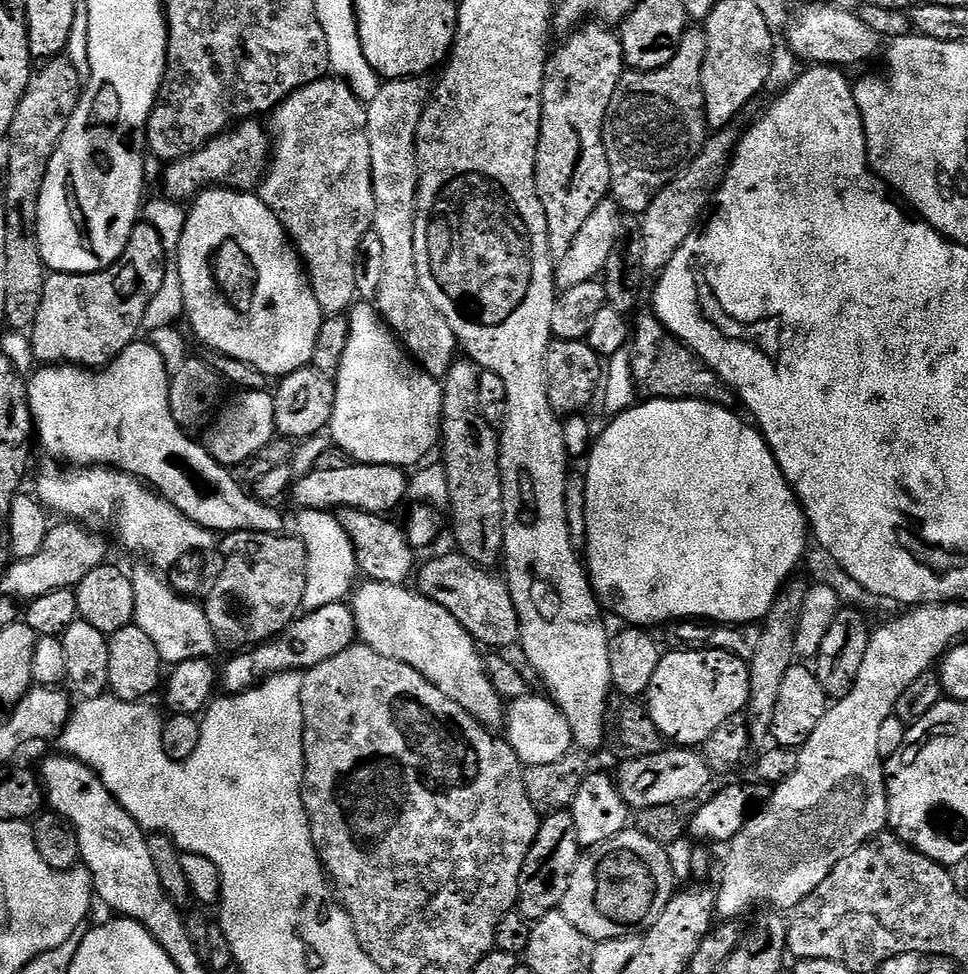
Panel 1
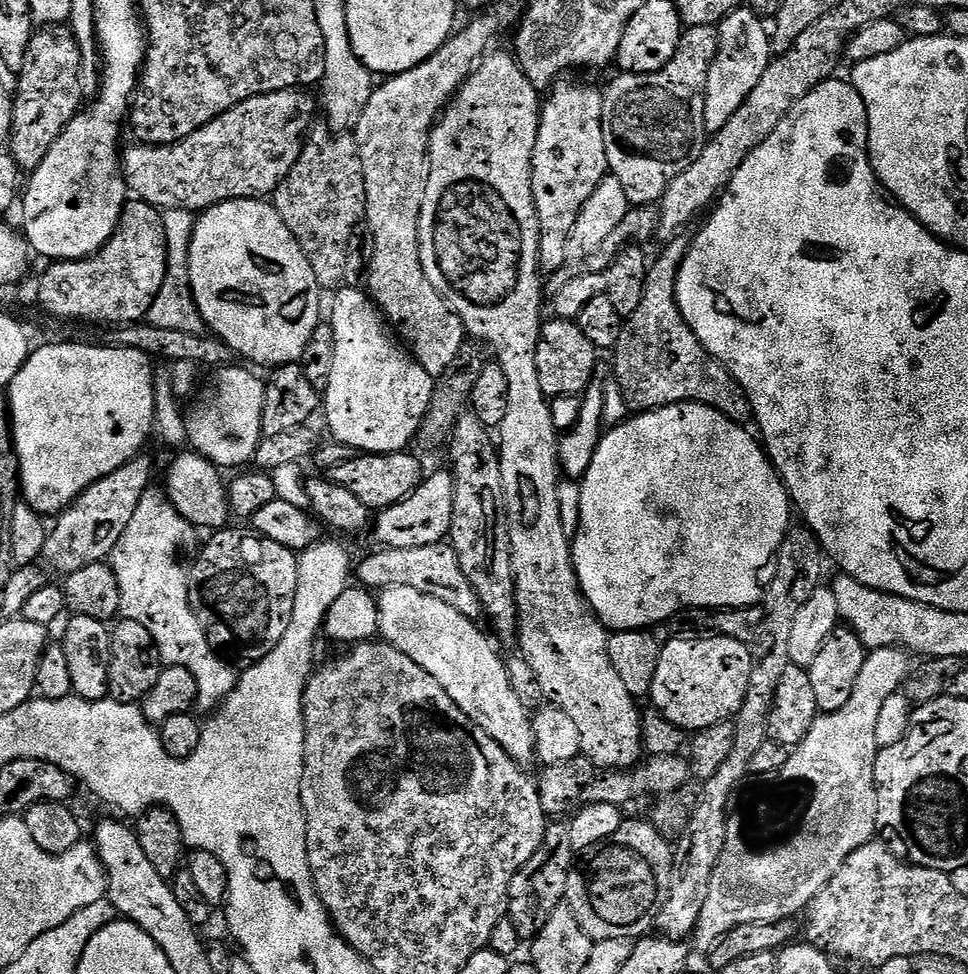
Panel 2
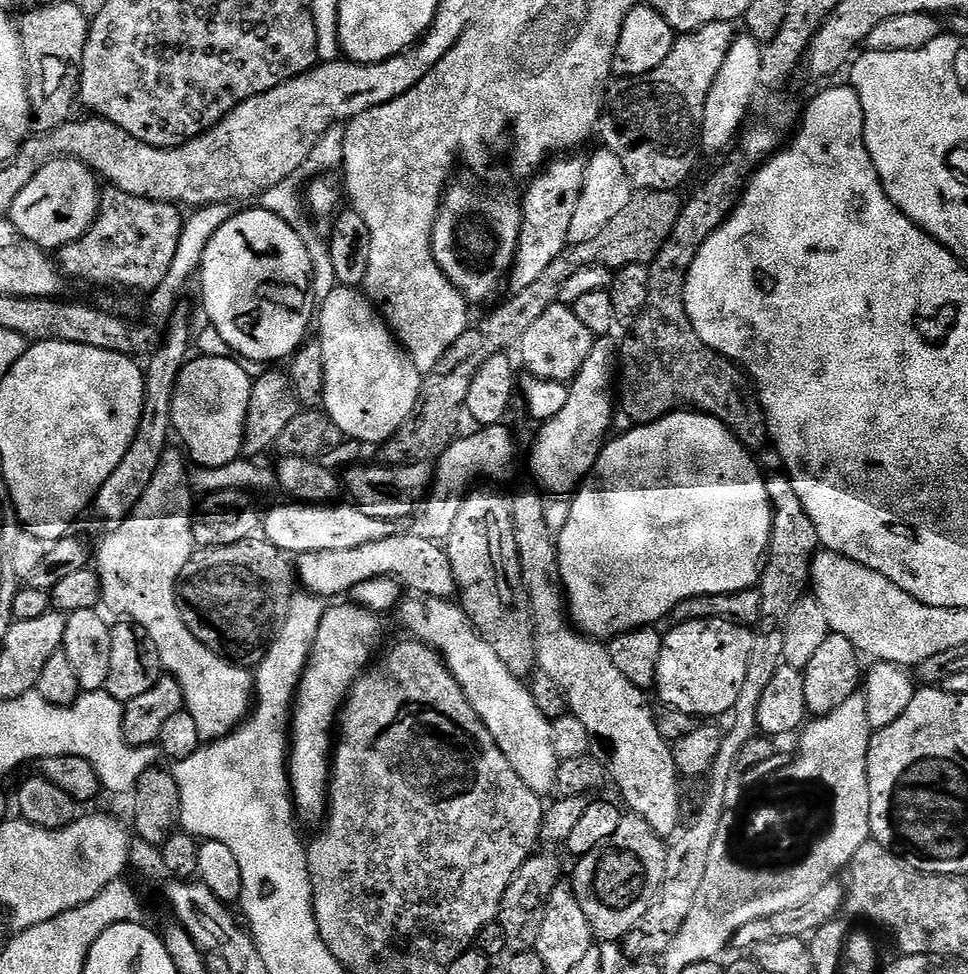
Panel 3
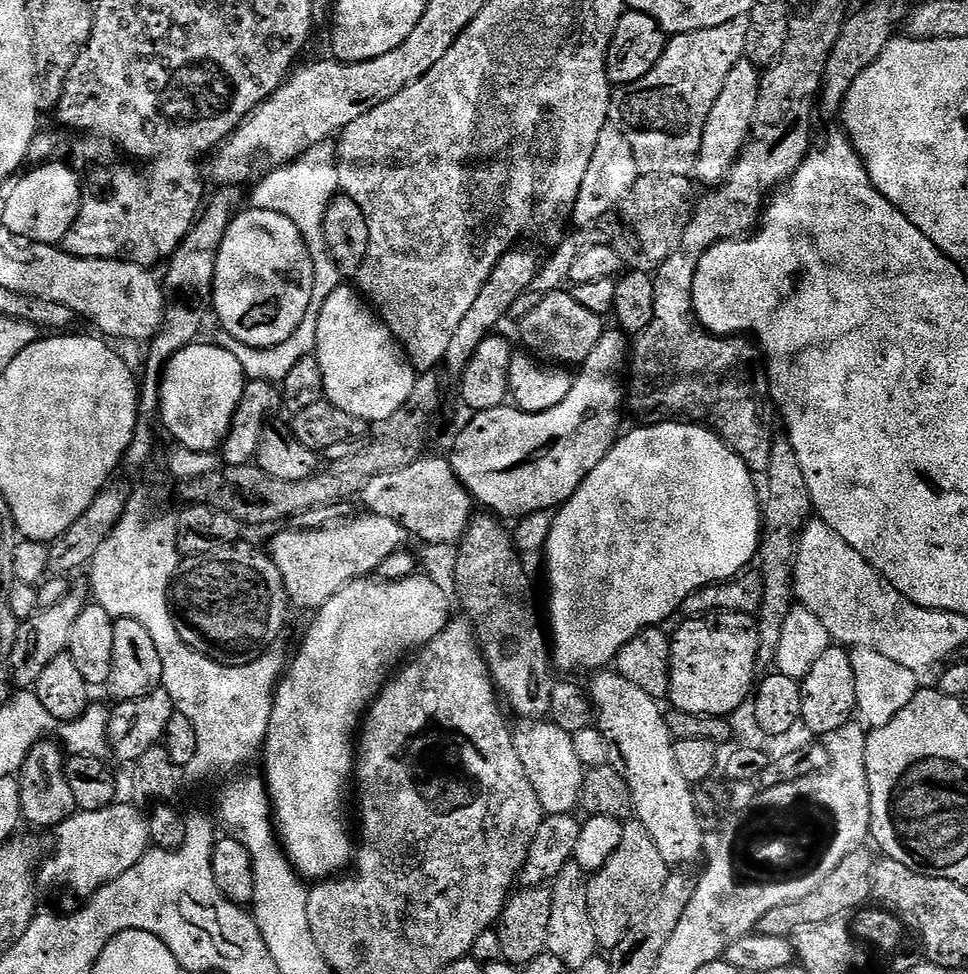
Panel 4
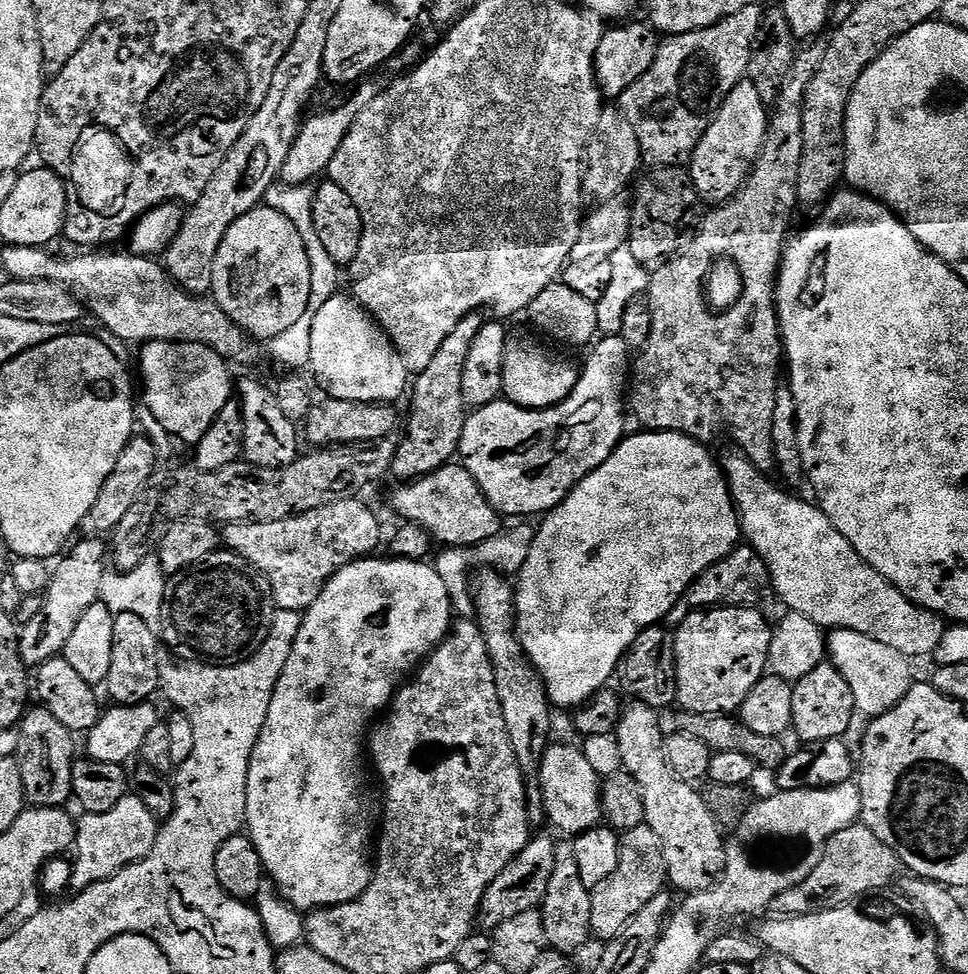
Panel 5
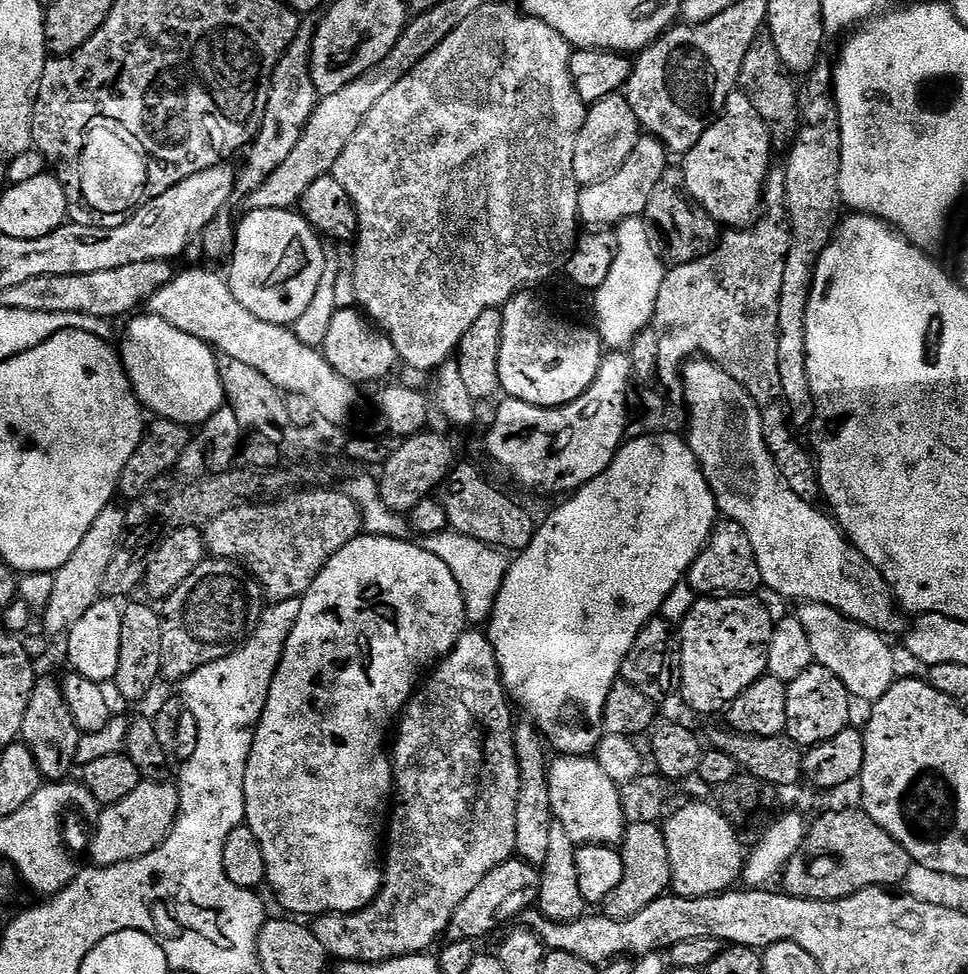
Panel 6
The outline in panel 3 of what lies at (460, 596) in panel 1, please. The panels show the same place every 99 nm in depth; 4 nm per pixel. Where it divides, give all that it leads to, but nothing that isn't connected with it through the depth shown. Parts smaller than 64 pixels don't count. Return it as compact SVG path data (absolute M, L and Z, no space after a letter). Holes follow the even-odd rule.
M397 534L381 541L366 542L354 550L322 550L297 555L294 560L294 572L304 583L305 593L329 598L343 597L360 582L371 579L392 577L400 582L405 589L413 588L413 593L433 600L448 600L457 595L454 582L454 570L450 570L450 558L447 551L437 541Z

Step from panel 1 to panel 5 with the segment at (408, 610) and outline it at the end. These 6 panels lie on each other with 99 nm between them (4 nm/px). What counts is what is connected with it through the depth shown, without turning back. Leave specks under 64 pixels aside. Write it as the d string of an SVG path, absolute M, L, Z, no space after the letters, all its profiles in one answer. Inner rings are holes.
M553 743L546 750L544 761L540 764L540 789L544 795L544 808L548 811L548 820L564 832L579 834L597 827L602 820L600 808L601 777L586 762L579 747Z

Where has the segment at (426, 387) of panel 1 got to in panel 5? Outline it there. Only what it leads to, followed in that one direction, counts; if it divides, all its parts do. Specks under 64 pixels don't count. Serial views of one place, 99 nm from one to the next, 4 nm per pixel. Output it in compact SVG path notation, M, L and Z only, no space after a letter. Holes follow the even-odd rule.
M337 294L330 298L322 310L315 315L314 326L311 327L311 345L309 365L316 377L316 383L324 388L329 397L346 399L349 402L368 402L392 404L400 395L410 388L410 375L398 350L392 345L392 339L384 329L369 316L361 304L357 304L351 295Z

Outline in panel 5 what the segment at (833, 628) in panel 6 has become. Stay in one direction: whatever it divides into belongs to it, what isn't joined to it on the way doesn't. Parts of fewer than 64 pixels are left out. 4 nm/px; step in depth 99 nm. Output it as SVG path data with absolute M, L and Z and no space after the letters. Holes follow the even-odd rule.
M833 629L827 637L826 648L830 662L850 685L857 711L868 718L880 716L896 706L914 683L909 657L857 631Z

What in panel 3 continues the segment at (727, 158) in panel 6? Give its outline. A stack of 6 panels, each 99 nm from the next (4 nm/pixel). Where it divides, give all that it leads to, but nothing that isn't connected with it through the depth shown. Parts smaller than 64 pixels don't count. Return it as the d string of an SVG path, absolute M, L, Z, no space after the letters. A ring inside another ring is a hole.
M747 34L737 35L735 42L730 46L730 54L726 54L726 62L722 62L722 70L718 70L718 78L714 78L714 86L710 86L710 94L706 94L706 110L702 110L700 147L705 153L707 151L723 153L731 149L734 141L741 135L749 119L748 107L751 106L756 92L758 96L761 91L763 53L760 41Z

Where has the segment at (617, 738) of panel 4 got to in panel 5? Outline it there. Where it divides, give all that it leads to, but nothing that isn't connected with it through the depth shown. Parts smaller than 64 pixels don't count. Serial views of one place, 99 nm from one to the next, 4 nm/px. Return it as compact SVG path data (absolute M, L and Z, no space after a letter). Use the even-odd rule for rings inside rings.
M629 703L620 716L620 724L616 727L614 735L618 748L622 750L623 771L628 772L642 790L644 824L647 831L659 841L662 864L666 869L667 879L670 884L673 884L671 887L677 893L680 891L680 894L701 892L707 888L713 888L724 872L728 857L726 836L719 822L714 818L714 814L709 810L703 795L699 791L695 792L692 789L695 787L689 781L676 775L676 771L668 764L668 756L664 753L666 732L660 729L660 716L661 713L648 704Z

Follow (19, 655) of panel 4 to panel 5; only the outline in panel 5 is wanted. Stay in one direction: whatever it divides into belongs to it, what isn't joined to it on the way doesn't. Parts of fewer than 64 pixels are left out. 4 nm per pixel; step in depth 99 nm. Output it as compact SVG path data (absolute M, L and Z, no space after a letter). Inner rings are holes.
M80 538L63 553L60 562L60 565L55 565L47 592L43 593L42 610L38 610L38 615L30 618L30 622L23 624L18 632L20 657L32 670L47 664L50 658L61 655L65 651L63 648L71 640L73 643L77 639L82 628L80 623L92 607L97 607L102 582L104 577L109 575L110 548L103 539Z

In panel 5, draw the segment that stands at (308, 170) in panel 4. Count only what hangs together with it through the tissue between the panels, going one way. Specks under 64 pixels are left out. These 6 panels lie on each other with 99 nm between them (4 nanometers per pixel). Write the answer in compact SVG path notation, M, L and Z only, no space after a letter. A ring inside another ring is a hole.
M283 182L272 184L270 190L264 195L265 207L272 208L276 212L291 222L299 237L302 238L303 245L306 247L307 257L310 261L310 299L306 306L306 311L294 322L293 326L284 330L282 334L276 336L267 343L271 356L280 364L290 370L300 370L309 365L311 327L314 326L315 315L322 310L326 302L339 291L338 282L340 280L340 266L334 262L323 248L323 243L315 233L313 222L313 194L314 190L308 184L288 185Z

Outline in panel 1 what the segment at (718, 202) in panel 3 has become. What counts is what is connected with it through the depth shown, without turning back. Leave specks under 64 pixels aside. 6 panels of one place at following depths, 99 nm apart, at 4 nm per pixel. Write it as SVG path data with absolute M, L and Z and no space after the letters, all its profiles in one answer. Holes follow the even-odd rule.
M651 311L644 312L630 328L630 347L627 349L628 357L632 363L632 381L636 383L637 389L645 397L659 398L661 400L707 400L710 404L731 405L734 400L734 393L728 385L722 382L722 378L704 363L692 349L681 342L679 337L668 331L660 319Z

